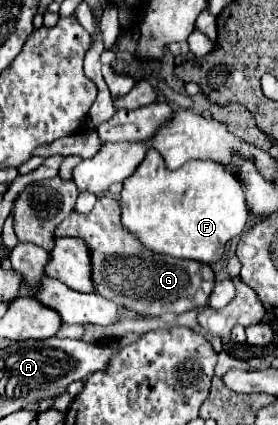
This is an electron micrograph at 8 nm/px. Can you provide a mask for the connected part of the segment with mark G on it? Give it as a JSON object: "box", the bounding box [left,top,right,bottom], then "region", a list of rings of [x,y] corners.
{"box":[54,196,214,318],"region":[[[112,196],[98,198],[96,206],[88,214],[80,214],[76,210],[70,212],[60,228],[54,230],[54,236],[82,238],[90,250],[92,282],[96,292],[120,308],[136,310],[140,316],[154,318],[164,314],[184,314],[204,306],[214,288],[214,272],[208,264],[188,260],[186,268],[186,260],[142,248],[138,240],[122,228],[120,206]]]}

